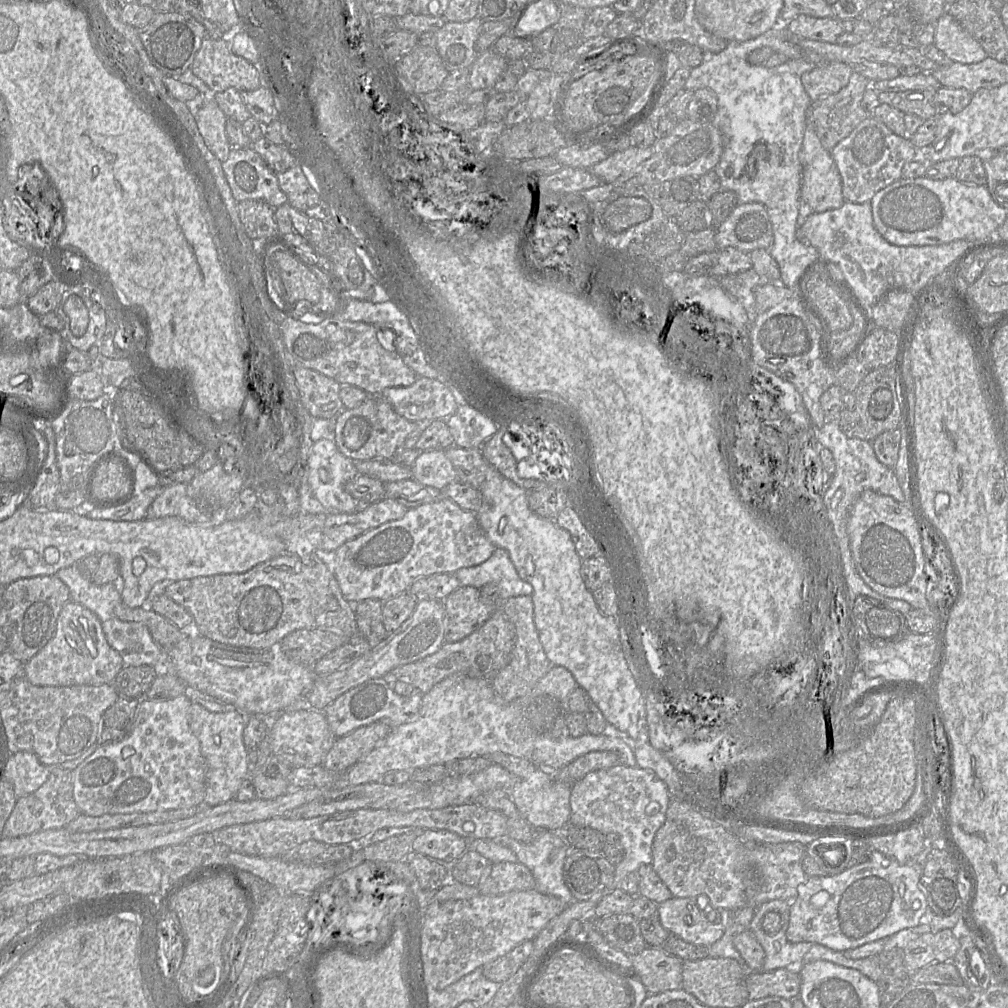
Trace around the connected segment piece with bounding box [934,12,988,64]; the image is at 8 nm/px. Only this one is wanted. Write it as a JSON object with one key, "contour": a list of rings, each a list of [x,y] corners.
{"contour":[[[948,12],[935,23],[934,44],[949,60],[963,64],[978,63],[988,57],[981,44]]]}

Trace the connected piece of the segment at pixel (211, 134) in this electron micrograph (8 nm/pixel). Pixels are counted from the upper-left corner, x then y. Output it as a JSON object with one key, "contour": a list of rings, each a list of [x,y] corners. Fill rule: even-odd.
{"contour":[[[207,100],[196,112],[195,121],[198,131],[208,149],[224,162],[231,151],[231,144],[226,135],[227,117],[215,100]]]}

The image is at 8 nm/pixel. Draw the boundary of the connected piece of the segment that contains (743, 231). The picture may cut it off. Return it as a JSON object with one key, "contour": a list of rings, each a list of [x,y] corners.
{"contour":[[[757,202],[738,204],[727,219],[715,228],[717,249],[734,247],[745,253],[756,249],[769,250],[774,239],[772,223],[764,205]]]}

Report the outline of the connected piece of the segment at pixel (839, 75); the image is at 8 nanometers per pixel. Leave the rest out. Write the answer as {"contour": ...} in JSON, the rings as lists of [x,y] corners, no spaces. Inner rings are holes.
{"contour":[[[820,63],[805,72],[801,81],[813,102],[839,92],[848,84],[852,73],[853,68],[847,63]]]}

